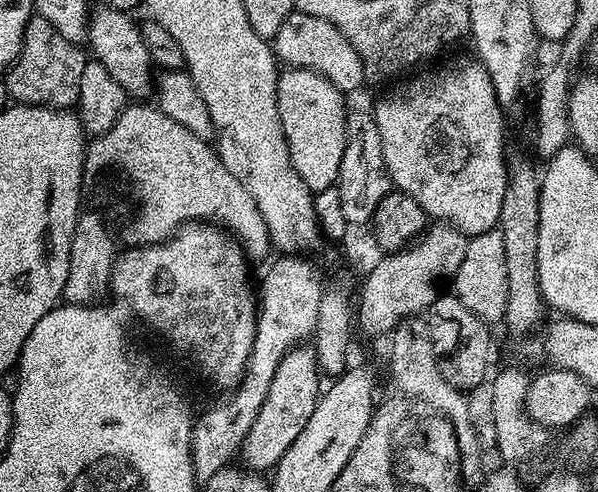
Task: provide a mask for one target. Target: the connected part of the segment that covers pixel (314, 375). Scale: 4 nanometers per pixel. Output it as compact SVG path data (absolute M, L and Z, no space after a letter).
M297 344L289 353L283 355L258 418L241 443L239 457L245 460L242 461L244 468L250 471L272 471L277 468L287 447L295 443L299 431L307 427L307 419L311 419L312 413L315 412L317 400L323 392L321 381L323 382L323 374L317 364L317 353L312 344Z

